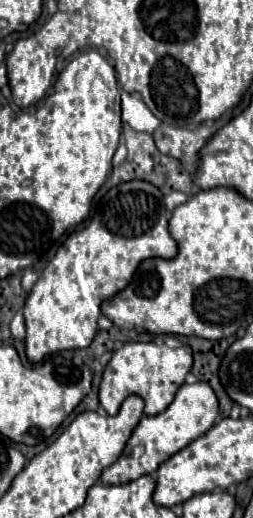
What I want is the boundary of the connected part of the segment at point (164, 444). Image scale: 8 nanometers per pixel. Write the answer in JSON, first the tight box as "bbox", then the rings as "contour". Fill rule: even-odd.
{"bbox":[100,382,218,484],"contour":[[[206,382],[182,384],[176,392],[176,398],[164,412],[156,416],[142,416],[140,424],[134,428],[128,440],[126,446],[128,450],[124,448],[122,456],[102,472],[100,480],[104,484],[124,484],[144,474],[156,472],[164,460],[168,460],[178,450],[194,442],[194,438],[200,438],[206,430],[210,430],[210,426],[216,424],[216,418],[218,418],[218,400],[214,390]]]}

